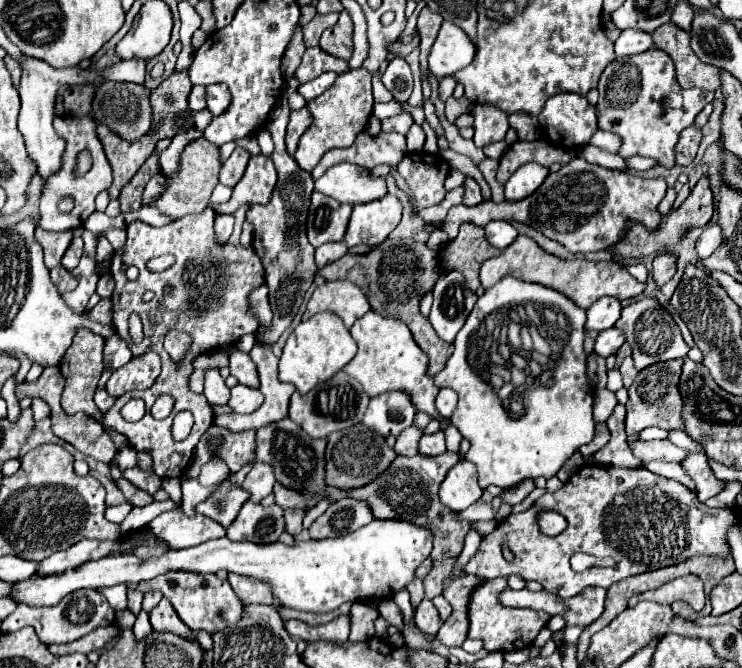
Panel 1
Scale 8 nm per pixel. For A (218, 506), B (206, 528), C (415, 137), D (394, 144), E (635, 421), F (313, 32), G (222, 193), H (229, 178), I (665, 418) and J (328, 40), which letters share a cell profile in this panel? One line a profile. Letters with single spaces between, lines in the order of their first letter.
A
B
C
D
E I
F
G
H
J

